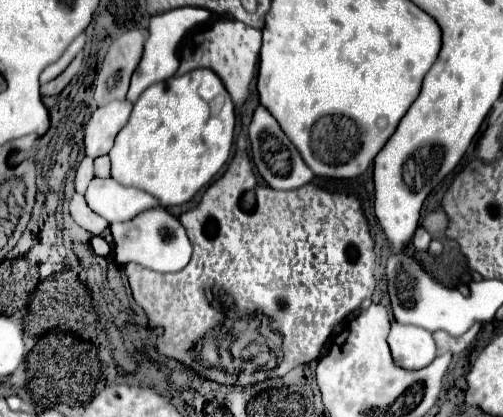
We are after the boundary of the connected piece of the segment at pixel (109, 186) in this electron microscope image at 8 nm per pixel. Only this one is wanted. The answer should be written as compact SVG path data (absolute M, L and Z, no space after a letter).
M93 179L85 193L85 199L89 207L109 223L129 221L141 211L161 207L161 203L153 199L153 195L135 187L125 187L115 179Z

